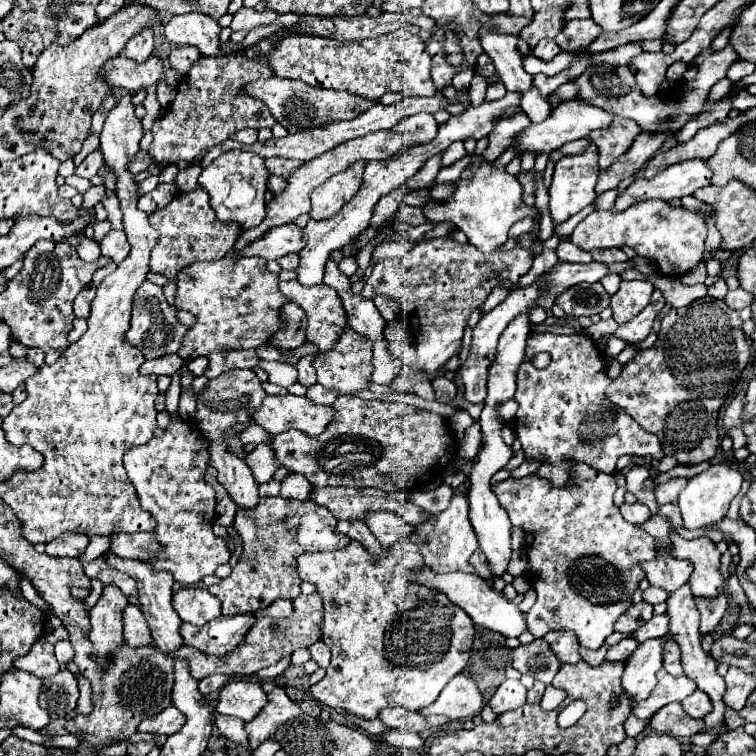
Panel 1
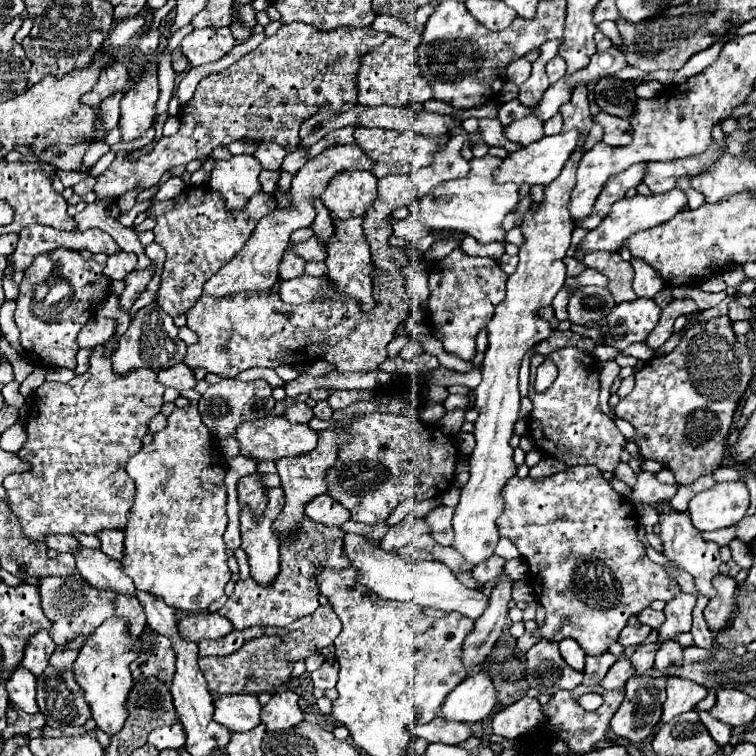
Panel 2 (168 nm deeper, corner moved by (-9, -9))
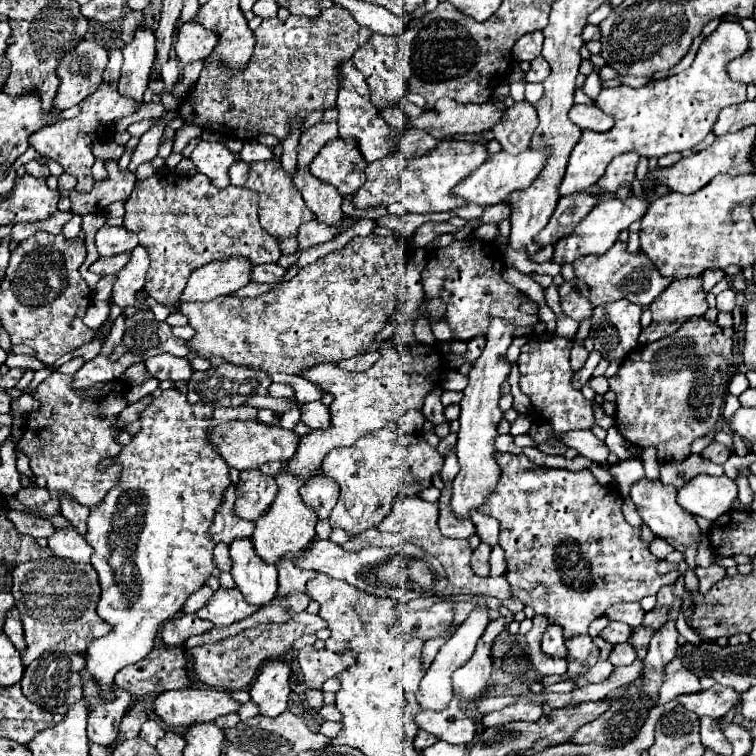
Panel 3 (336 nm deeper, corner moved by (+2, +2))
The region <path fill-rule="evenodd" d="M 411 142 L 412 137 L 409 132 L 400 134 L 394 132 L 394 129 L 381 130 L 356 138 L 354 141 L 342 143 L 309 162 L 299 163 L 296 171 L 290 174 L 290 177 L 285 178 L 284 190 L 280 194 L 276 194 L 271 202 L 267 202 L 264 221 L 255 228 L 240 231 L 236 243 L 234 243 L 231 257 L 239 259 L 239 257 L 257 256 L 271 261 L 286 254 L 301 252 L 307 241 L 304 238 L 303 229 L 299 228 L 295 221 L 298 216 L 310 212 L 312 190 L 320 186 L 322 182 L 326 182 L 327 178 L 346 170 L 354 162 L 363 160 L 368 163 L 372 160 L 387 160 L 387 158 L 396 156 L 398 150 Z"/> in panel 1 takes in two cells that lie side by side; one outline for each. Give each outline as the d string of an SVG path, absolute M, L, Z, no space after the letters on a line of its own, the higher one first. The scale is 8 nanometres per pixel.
M394 129L381 130L356 138L354 141L342 143L309 162L299 163L296 171L290 174L290 177L285 178L286 185L284 186L284 190L282 190L280 194L276 194L276 196L272 198L271 202L267 202L266 217L264 217L264 221L258 226L255 226L255 228L240 231L238 238L236 239L236 243L234 243L231 257L239 259L238 252L246 245L256 242L256 239L262 238L263 235L266 235L266 231L271 230L271 228L274 228L275 226L295 222L298 216L309 213L311 210L312 190L314 190L317 186L320 186L322 182L326 182L327 178L334 176L334 174L337 174L338 172L346 170L348 166L351 166L354 162L358 162L360 160L366 161L366 163L371 162L372 160L387 160L387 158L396 156L396 152L398 152L398 150L411 142L412 137L409 132L400 134L399 132L394 132Z
M292 222L271 228L266 235L246 245L238 253L239 257L257 256L271 261L286 254L301 252L306 243L303 229Z

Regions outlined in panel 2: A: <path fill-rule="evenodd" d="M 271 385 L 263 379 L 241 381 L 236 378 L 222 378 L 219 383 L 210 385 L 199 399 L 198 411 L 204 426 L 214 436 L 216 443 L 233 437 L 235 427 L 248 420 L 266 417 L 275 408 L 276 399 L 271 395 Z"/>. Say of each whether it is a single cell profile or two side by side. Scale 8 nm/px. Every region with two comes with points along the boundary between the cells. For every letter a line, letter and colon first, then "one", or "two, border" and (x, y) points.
A: one

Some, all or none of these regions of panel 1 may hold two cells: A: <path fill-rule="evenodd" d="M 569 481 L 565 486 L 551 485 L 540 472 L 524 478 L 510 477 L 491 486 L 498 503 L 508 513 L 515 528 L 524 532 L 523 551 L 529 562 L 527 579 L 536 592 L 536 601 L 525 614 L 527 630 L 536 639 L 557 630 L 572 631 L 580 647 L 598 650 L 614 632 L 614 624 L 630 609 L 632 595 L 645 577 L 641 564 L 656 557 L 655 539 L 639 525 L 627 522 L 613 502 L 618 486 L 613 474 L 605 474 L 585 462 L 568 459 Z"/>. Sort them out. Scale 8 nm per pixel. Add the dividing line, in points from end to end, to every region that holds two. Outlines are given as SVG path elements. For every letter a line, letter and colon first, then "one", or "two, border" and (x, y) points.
A: one

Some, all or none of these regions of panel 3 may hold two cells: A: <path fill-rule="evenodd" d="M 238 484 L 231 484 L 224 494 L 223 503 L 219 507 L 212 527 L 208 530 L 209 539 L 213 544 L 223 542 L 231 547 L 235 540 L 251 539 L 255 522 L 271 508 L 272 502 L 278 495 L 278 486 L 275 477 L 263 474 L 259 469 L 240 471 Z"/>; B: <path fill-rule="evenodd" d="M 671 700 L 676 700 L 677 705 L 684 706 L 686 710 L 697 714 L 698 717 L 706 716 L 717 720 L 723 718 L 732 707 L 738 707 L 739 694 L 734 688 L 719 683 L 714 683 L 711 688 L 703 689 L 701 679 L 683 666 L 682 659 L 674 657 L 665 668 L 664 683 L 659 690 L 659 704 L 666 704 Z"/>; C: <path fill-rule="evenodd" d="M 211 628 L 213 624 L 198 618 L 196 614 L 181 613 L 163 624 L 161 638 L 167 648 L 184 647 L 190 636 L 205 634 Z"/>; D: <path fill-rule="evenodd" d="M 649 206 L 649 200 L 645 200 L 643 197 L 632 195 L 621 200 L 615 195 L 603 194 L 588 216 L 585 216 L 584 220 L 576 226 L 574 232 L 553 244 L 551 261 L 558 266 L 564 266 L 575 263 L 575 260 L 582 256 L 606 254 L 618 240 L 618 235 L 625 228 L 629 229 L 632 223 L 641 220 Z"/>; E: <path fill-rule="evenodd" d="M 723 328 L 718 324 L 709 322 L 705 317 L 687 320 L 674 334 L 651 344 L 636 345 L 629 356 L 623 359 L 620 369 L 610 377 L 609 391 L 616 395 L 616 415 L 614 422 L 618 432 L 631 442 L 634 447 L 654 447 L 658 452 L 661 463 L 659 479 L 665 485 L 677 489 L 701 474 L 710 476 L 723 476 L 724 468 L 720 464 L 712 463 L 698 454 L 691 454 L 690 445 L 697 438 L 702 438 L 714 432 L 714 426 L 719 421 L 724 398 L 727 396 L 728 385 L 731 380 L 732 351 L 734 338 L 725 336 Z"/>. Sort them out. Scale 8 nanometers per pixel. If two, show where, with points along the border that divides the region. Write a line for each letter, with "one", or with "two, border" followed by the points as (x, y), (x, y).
A: two, border (235, 485), (232, 512), (239, 518), (248, 519), (254, 523)
B: two, border (702, 688), (695, 692), (680, 694), (674, 699)
C: one
D: one
E: two, border (688, 456), (677, 462), (661, 463)

